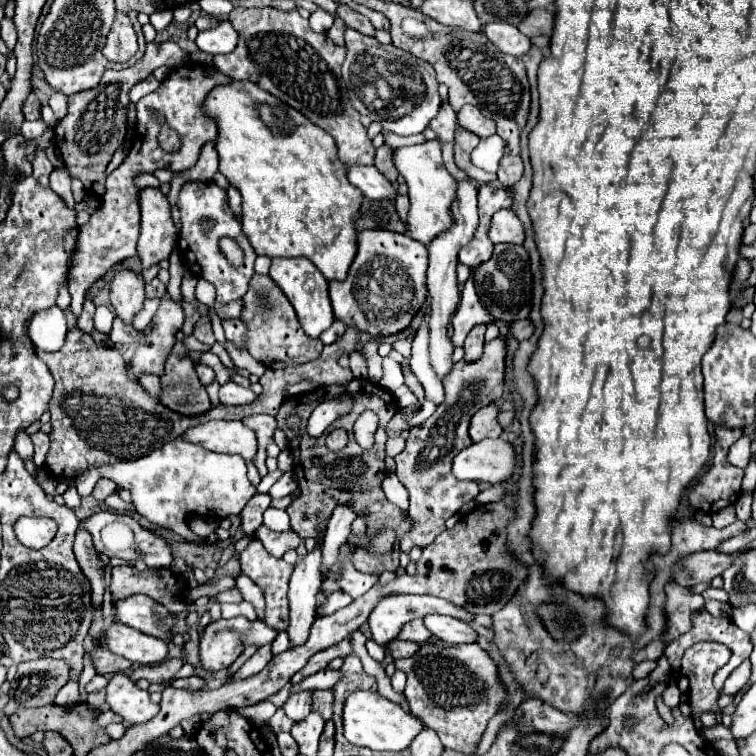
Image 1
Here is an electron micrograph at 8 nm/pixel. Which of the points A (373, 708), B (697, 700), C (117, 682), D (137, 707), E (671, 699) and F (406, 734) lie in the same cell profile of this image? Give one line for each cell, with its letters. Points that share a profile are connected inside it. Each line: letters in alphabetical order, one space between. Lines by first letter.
A F
B
C D
E

